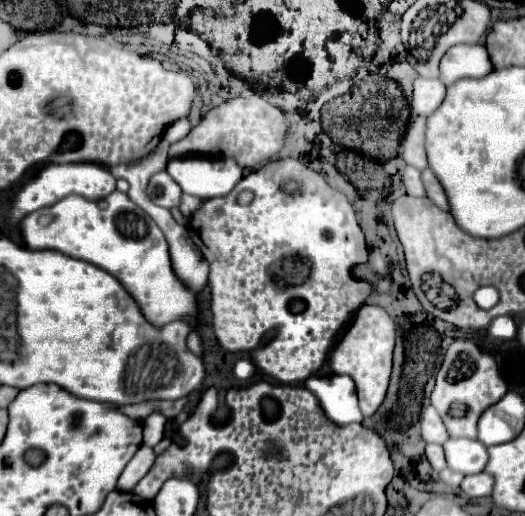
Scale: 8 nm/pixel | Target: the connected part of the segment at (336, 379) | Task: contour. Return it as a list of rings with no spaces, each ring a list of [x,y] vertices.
[[[330,374],[330,376],[312,376],[306,380],[306,388],[318,398],[324,414],[334,424],[352,424],[362,422],[362,412],[358,408],[356,386],[350,376]]]

